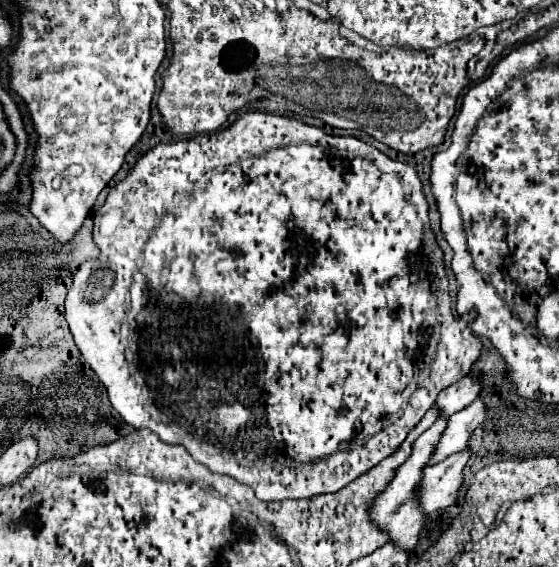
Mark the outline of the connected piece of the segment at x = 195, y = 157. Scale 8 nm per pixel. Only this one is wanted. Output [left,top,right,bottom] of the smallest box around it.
[64,112,482,500]

